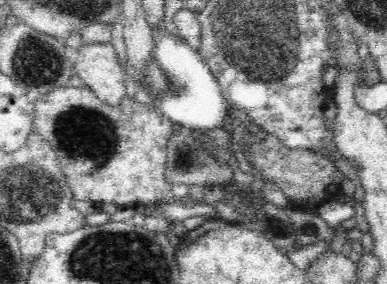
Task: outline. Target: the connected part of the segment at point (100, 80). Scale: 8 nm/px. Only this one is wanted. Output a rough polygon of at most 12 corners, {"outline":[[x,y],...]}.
{"outline":[[111,43],[83,45],[73,69],[102,102],[126,96]]}

